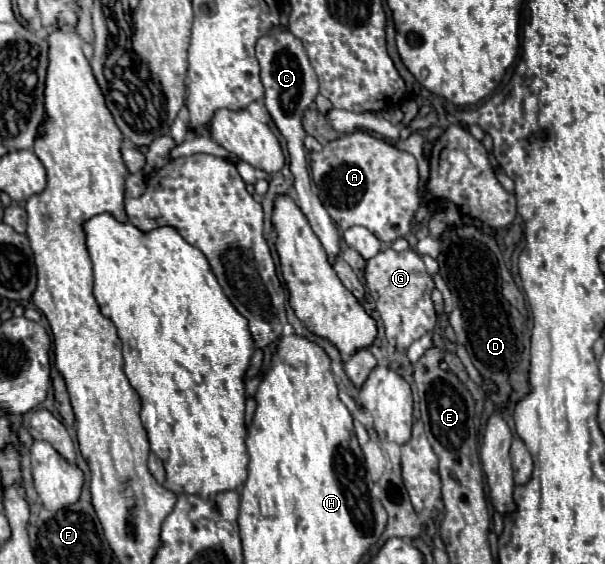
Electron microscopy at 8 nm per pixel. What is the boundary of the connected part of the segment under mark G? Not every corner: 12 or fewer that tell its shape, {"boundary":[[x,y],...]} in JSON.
{"boundary":[[385,249],[365,267],[401,353],[437,323],[423,259]]}

